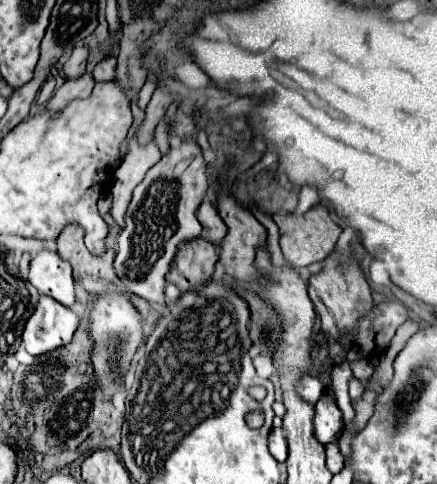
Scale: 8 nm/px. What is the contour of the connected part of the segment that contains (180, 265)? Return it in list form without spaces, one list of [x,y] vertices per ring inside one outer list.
[[[202,237],[184,241],[176,251],[168,279],[178,285],[180,291],[190,291],[192,287],[198,287],[212,277],[216,261],[218,251],[214,243]]]

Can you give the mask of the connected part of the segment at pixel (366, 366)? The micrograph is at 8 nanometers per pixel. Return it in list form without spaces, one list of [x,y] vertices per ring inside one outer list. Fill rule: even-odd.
[[[358,359],[358,361],[352,361],[352,363],[350,363],[350,367],[352,367],[354,377],[356,377],[356,379],[360,379],[360,381],[366,381],[366,379],[372,375],[372,365],[370,365],[370,361]]]

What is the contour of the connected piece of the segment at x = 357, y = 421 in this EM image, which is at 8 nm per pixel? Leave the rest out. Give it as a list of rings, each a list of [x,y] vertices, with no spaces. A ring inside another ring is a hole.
[[[366,391],[364,397],[354,405],[354,411],[356,411],[356,417],[354,417],[354,429],[360,431],[368,419],[372,417],[372,411],[374,411],[374,399],[376,399],[376,393],[372,391]]]

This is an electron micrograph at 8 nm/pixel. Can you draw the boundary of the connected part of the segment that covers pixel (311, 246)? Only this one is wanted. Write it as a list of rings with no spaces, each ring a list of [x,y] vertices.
[[[324,205],[312,207],[304,215],[294,215],[294,213],[276,213],[272,215],[276,225],[280,227],[280,247],[284,253],[284,259],[294,267],[304,267],[316,261],[322,261],[328,253],[334,251],[334,245],[342,233],[342,227],[330,217],[328,209]]]

